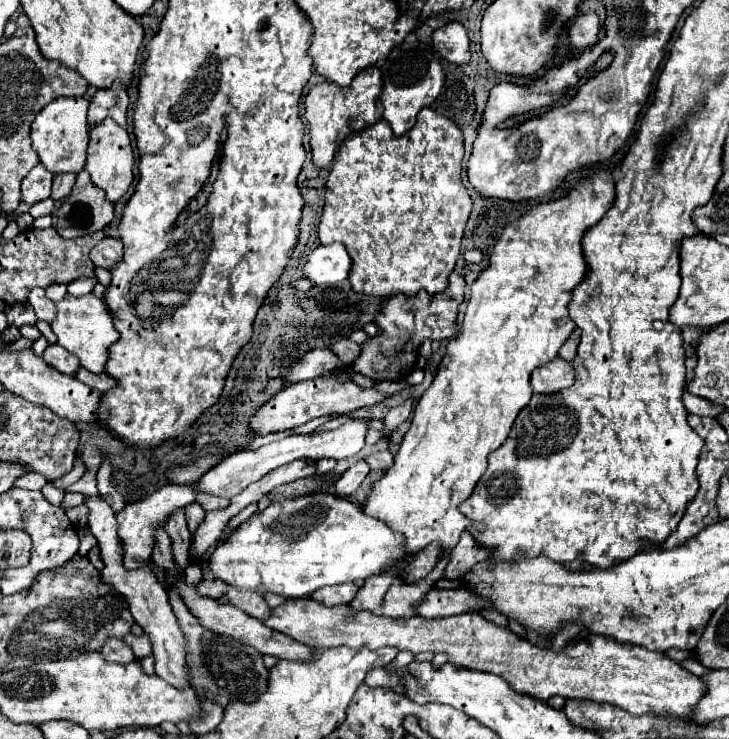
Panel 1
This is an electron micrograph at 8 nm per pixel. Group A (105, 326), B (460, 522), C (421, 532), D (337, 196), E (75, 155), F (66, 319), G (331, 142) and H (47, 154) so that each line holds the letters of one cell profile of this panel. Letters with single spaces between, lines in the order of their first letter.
A F
B C
D
E H
G

